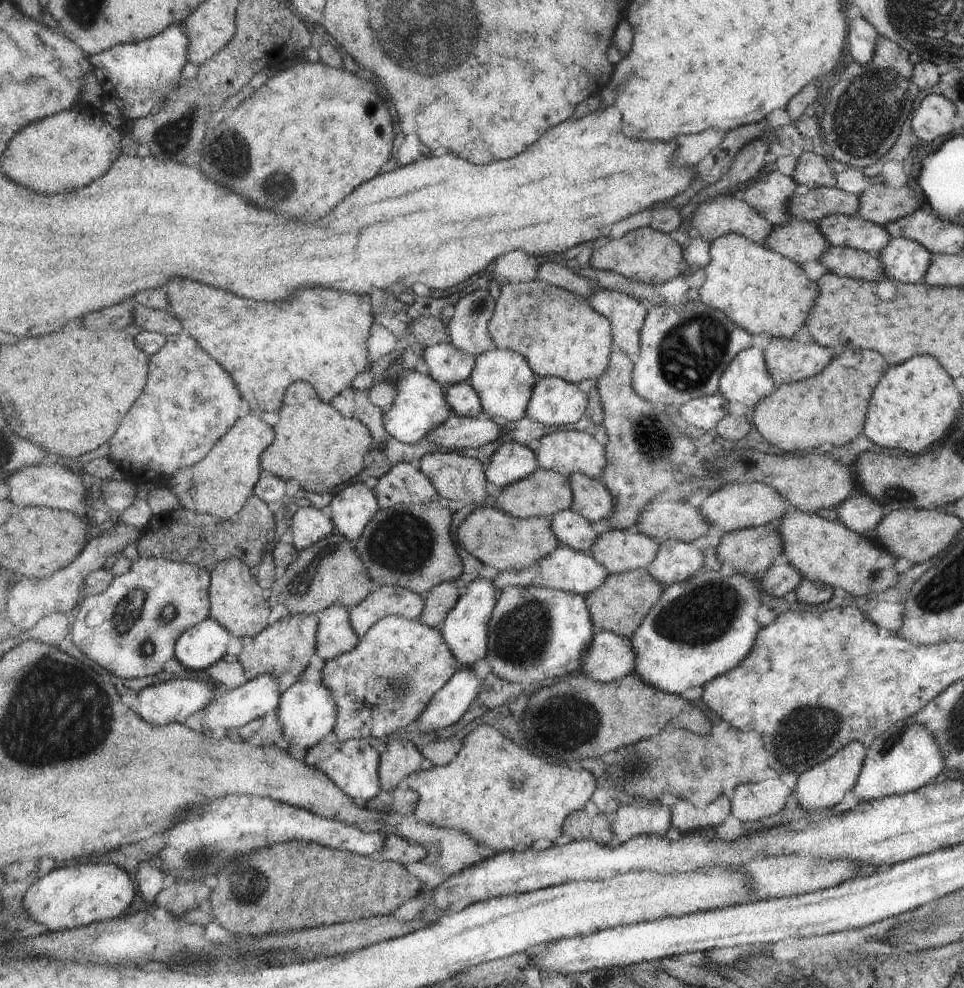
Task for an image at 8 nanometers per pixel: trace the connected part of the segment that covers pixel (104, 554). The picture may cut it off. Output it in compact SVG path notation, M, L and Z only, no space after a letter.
M112 524L105 528L99 537L90 538L84 551L67 567L57 571L51 578L43 580L29 580L21 578L11 589L9 598L9 616L13 623L23 631L32 629L46 616L66 612L74 613L81 603L84 595L81 586L85 584L89 575L102 569L111 556L117 556L129 545L133 545L143 536L142 530L130 524Z

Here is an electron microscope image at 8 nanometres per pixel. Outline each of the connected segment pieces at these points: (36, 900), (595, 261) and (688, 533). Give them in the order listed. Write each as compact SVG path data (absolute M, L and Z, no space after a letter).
M91 859L55 869L35 881L25 893L22 910L44 924L49 932L58 932L120 917L129 910L135 896L135 884L123 867Z
M651 226L639 227L620 239L611 239L608 244L593 254L591 266L602 271L615 271L630 281L654 286L665 284L665 282L673 280L675 276L688 275L690 271L680 242Z
M655 499L640 514L635 529L661 544L671 539L689 543L705 535L708 527L699 510L694 509L687 500Z

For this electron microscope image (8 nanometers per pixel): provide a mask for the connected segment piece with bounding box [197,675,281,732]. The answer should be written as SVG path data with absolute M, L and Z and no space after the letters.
M263 675L245 683L235 690L223 690L217 698L204 708L203 722L197 732L207 732L213 728L239 728L257 718L263 718L272 712L277 712L280 706L279 682L273 675Z

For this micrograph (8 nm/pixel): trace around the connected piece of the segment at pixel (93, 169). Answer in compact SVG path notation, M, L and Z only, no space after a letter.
M75 102L70 109L34 122L19 132L1 158L3 172L39 194L65 194L107 174L121 156L123 135L105 122L100 105Z

